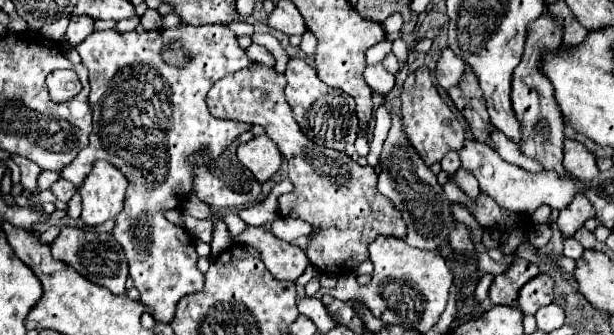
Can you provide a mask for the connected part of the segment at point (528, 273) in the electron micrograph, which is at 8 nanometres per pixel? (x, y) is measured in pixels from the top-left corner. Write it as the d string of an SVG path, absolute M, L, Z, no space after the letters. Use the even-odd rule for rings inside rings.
M515 259L513 265L497 275L489 289L489 301L493 305L517 305L519 289L539 273L537 265L525 259Z

